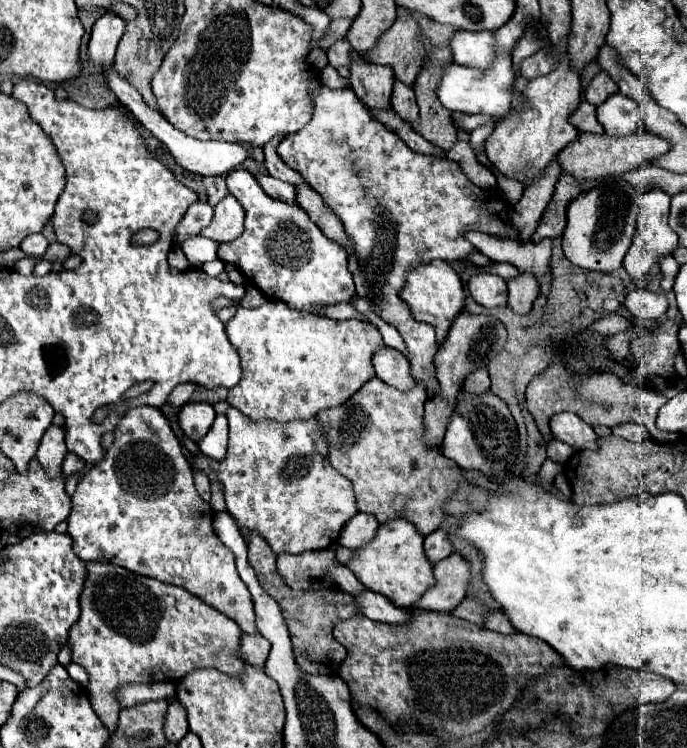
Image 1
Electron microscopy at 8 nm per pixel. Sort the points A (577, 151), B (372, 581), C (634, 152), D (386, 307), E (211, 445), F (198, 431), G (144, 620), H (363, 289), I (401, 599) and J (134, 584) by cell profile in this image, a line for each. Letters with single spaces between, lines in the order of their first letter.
A C
B I
D H
E
F
G J

